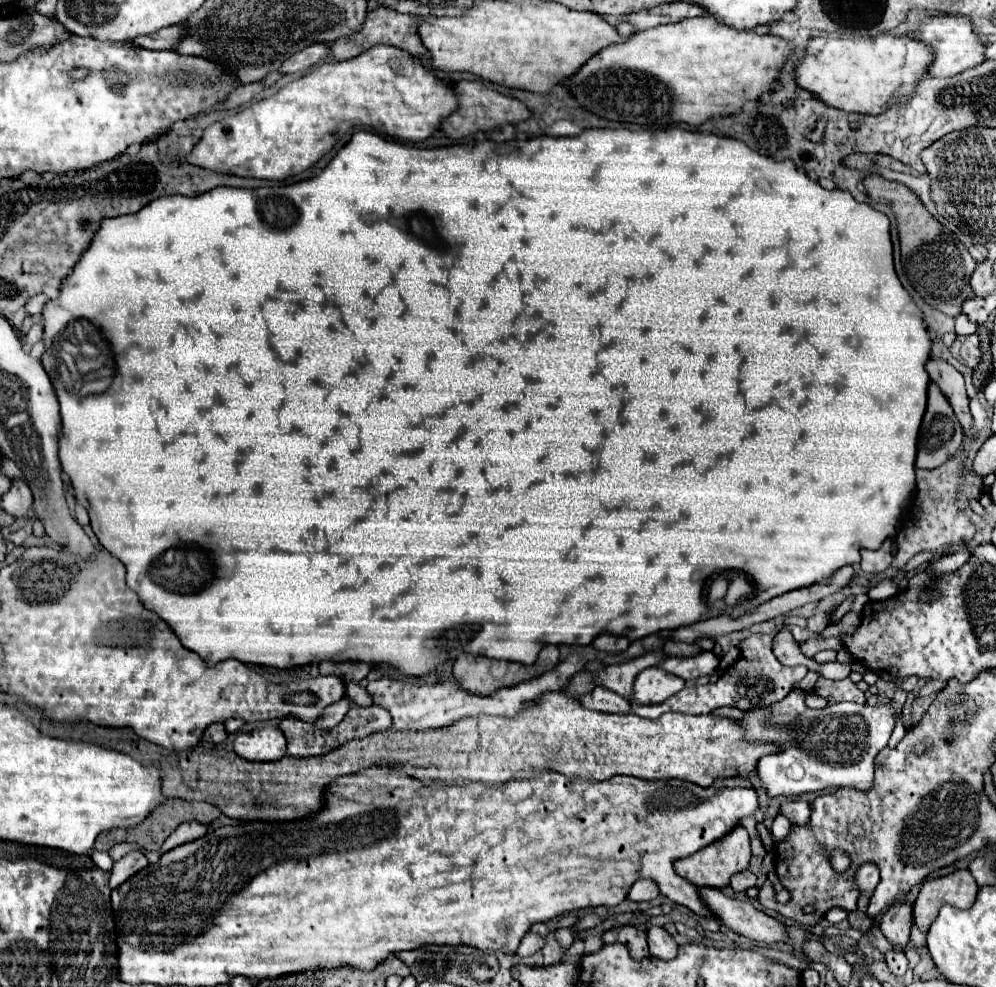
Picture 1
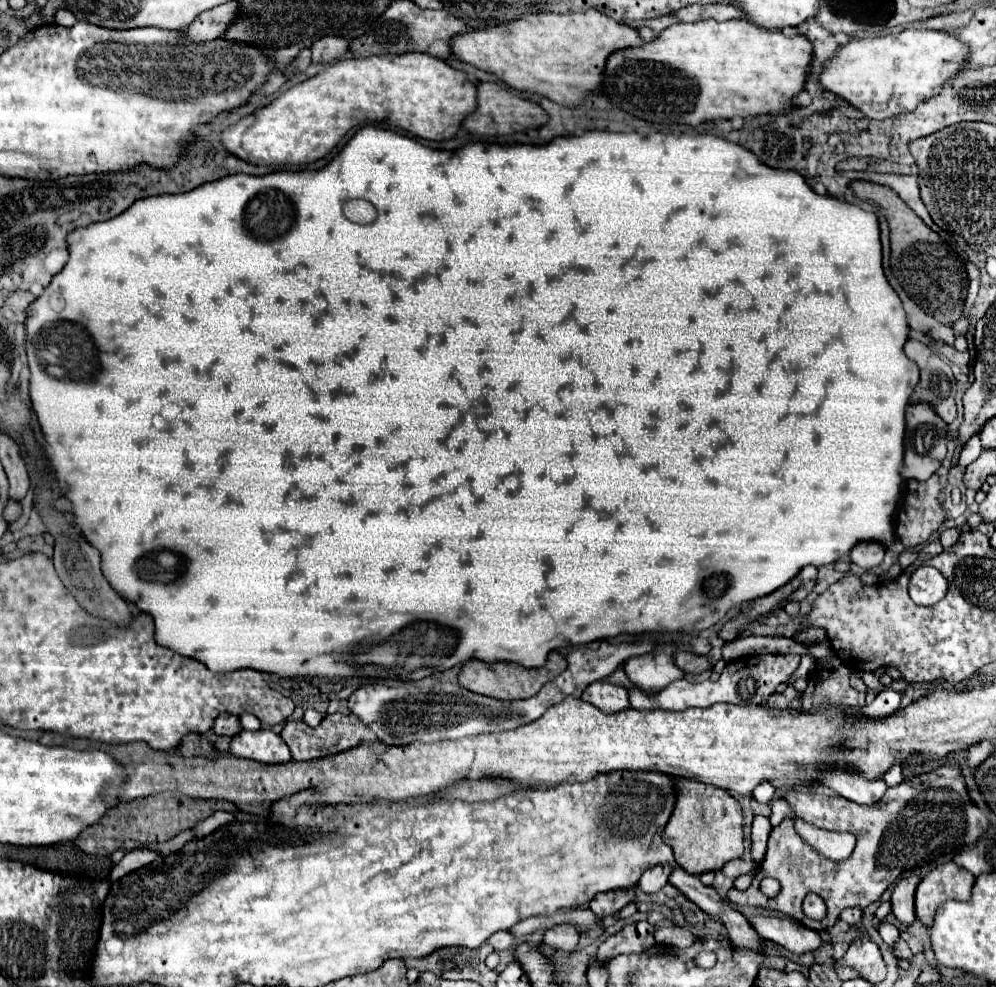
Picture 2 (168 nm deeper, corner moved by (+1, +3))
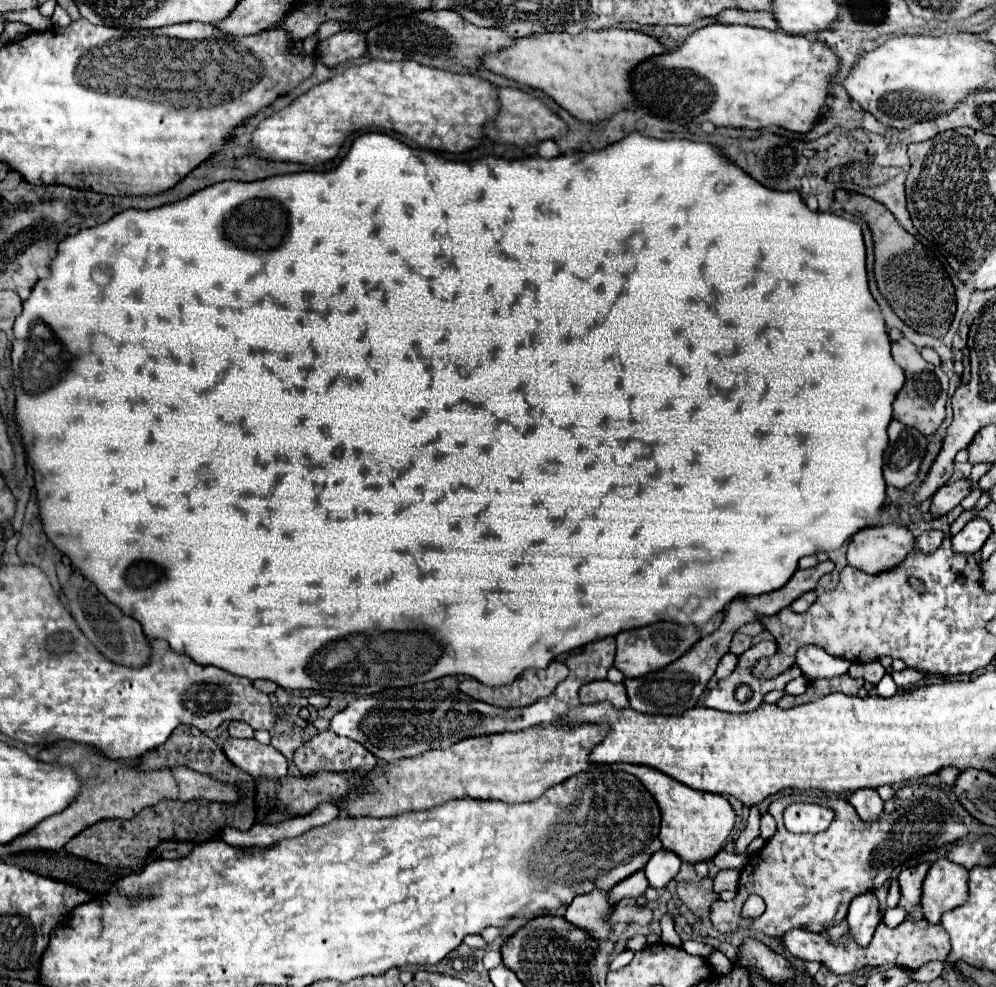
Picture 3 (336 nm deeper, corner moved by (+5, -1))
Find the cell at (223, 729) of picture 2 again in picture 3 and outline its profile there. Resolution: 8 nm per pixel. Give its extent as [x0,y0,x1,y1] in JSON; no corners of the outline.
[229,722,253,738]

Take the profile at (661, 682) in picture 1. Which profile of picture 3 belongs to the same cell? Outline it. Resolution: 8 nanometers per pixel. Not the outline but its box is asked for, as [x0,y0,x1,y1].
[615,622,701,678]

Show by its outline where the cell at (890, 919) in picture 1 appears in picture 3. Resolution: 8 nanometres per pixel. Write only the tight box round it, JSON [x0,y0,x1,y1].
[899,862,929,904]

